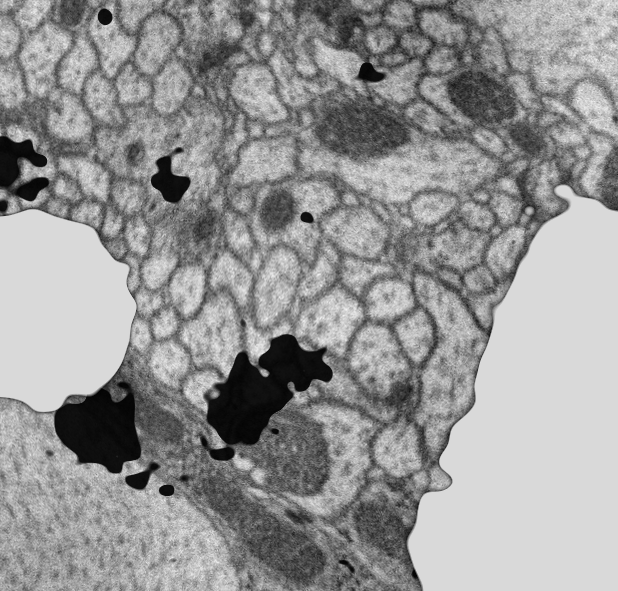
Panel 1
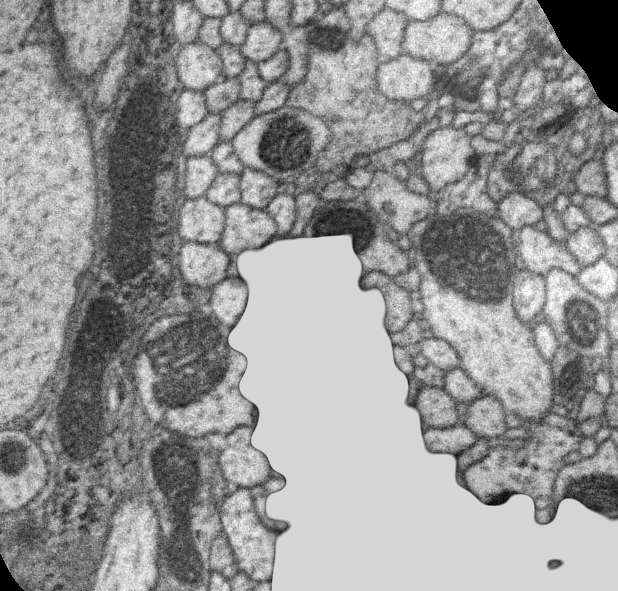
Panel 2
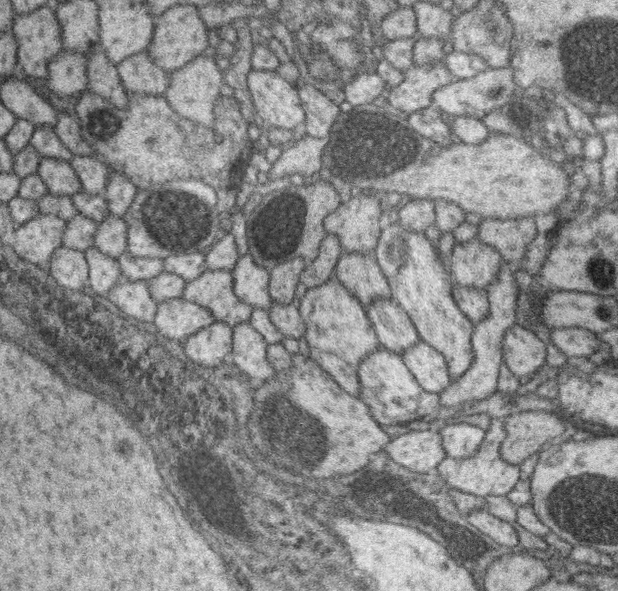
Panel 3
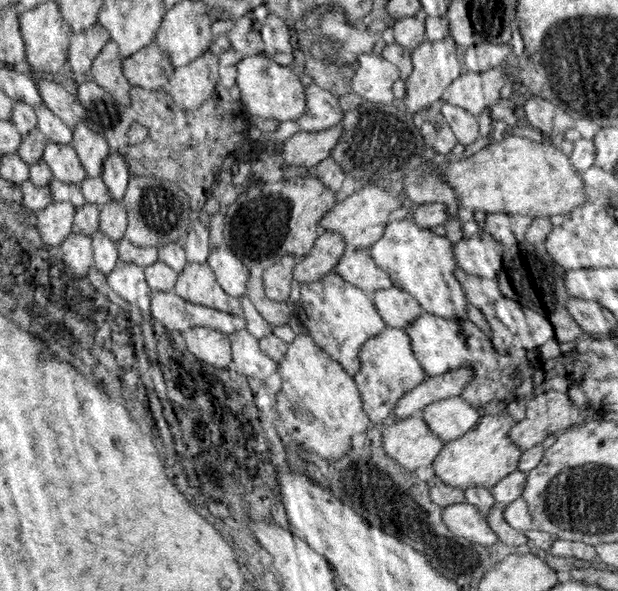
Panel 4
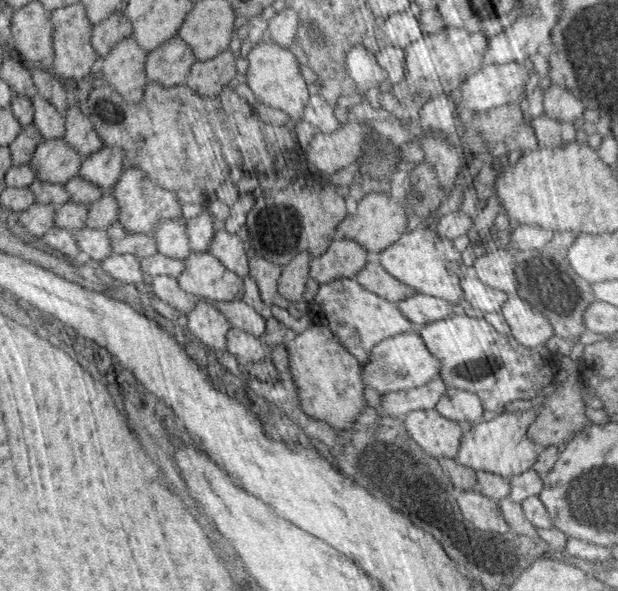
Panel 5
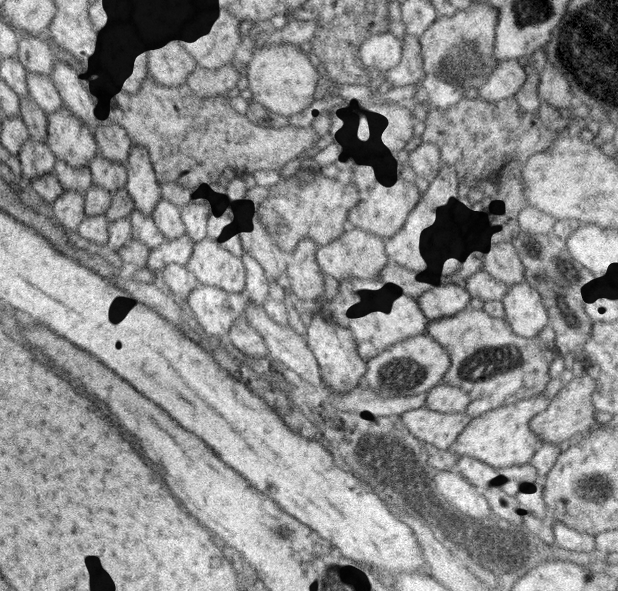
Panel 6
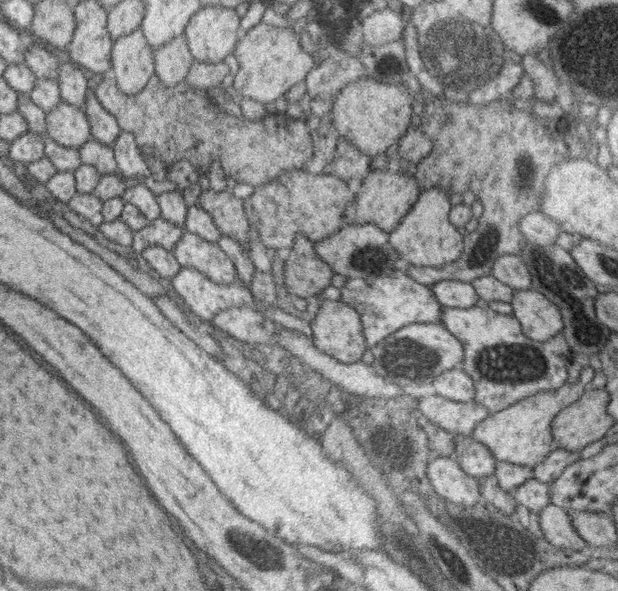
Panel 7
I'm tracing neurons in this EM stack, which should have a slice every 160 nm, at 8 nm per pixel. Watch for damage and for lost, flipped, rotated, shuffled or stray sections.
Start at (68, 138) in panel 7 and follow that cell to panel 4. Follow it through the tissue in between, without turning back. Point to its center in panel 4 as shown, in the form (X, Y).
(66, 167)

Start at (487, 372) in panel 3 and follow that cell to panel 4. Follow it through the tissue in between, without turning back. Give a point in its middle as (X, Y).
(436, 388)

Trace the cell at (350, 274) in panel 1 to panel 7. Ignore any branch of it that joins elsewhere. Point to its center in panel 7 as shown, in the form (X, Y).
(508, 159)

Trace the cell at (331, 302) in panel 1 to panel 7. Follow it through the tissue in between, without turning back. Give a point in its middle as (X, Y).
(388, 303)

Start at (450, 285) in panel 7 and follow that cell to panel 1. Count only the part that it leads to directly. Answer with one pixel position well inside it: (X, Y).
(389, 300)

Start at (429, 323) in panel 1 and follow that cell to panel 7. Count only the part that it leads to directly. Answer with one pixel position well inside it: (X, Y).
(506, 364)

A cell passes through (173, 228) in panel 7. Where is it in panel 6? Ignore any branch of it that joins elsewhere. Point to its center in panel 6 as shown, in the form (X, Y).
(180, 251)

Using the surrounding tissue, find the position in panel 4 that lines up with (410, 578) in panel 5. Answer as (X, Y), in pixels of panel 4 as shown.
(387, 587)

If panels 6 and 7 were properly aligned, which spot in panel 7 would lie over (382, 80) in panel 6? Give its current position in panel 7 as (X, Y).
(373, 65)

